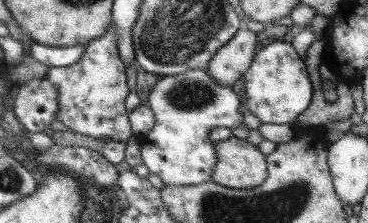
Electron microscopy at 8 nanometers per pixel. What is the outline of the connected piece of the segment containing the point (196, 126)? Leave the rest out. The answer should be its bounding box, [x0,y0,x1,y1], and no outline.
[137,70,243,186]

